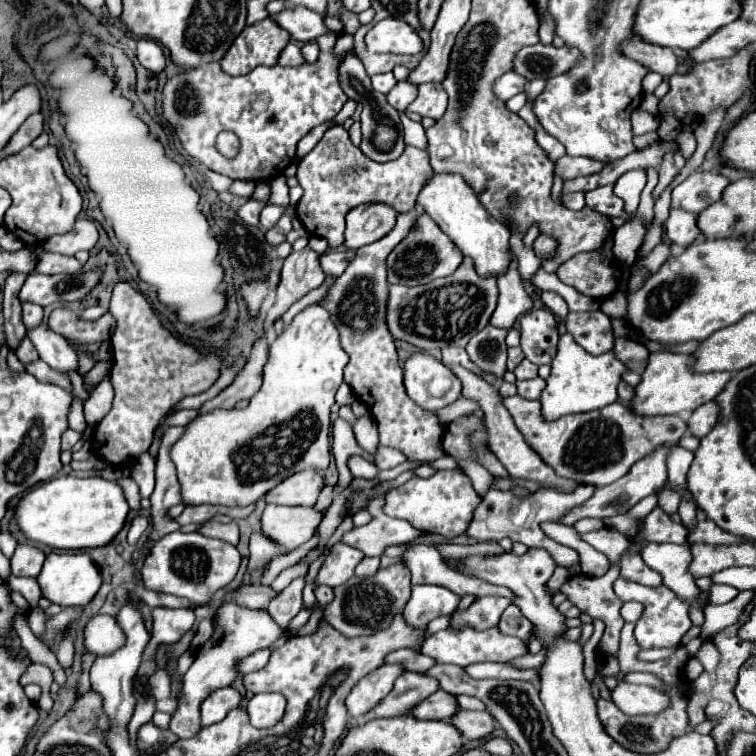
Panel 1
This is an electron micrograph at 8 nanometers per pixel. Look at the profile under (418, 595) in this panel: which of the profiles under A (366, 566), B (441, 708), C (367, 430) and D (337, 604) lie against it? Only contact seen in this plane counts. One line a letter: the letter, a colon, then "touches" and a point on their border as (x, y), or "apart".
A: apart
B: apart
C: apart
D: touches (408, 599)

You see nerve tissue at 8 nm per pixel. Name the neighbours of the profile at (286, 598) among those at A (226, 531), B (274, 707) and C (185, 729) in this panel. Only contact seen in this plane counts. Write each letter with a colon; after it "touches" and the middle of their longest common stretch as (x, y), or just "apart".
A: apart
B: apart
C: touches (275, 621)

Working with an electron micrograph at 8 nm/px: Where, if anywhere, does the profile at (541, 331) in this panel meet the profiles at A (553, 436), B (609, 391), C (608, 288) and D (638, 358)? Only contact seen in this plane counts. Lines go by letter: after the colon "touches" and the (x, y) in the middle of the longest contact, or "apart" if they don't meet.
A: apart
B: touches (557, 350)
C: apart
D: apart

